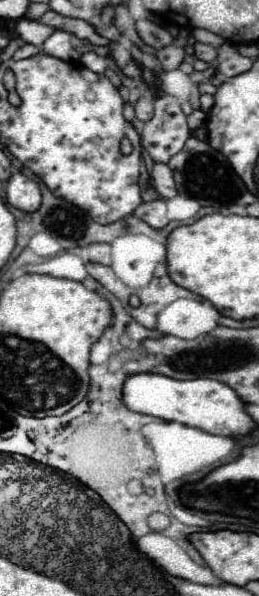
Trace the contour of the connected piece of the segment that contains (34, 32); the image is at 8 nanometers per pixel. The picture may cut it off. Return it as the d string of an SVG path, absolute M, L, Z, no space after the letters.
M20 18L16 22L16 34L18 38L22 38L24 42L28 44L34 44L34 46L42 46L44 40L54 32L54 28L50 26L44 26L40 22L34 22L34 20L26 20L26 18Z

